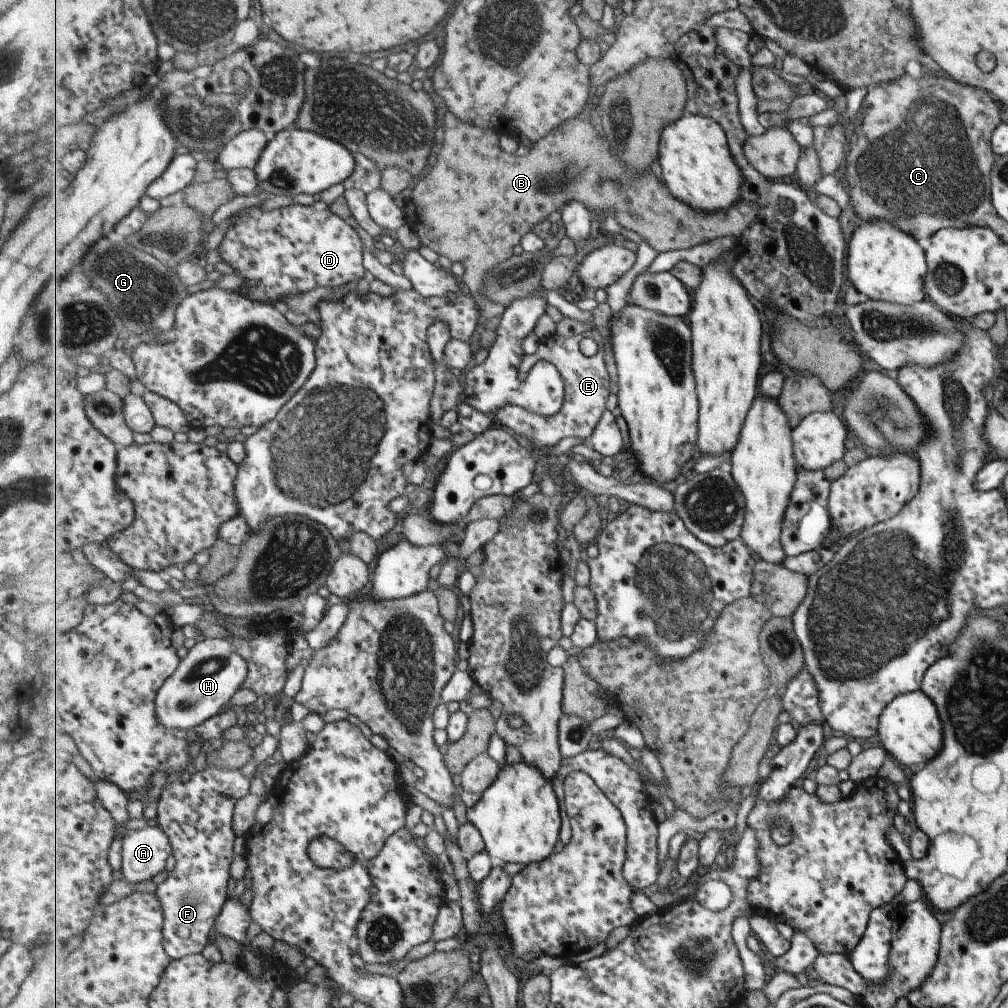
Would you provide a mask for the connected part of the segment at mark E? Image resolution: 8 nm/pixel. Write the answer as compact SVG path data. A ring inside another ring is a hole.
M594 327L593 330L574 336L571 338L561 338L558 334L549 336L545 340L538 341L538 349L532 355L525 355L521 370L523 374L528 374L533 366L538 362L549 361L552 362L561 372L563 380L565 380L565 402L559 414L555 416L541 416L540 414L533 414L525 407L509 404L501 410L497 410L493 417L498 425L508 428L513 434L518 436L523 441L527 439L534 444L534 446L552 447L559 444L563 438L590 438L593 431L597 428L597 424L604 416L607 410L607 398L611 394L611 380L609 380L609 372L605 366L605 354L603 354L603 336L599 334ZM583 338L591 338L597 345L598 351L593 356L585 356L579 348Z

